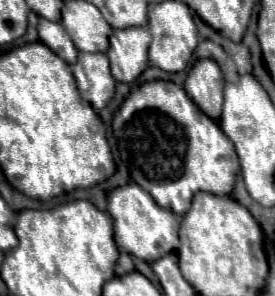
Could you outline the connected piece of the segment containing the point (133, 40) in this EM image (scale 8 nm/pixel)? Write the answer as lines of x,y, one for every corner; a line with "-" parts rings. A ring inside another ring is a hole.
137,26
125,28
125,30
115,30
111,34
109,42
111,42
111,52
117,56
117,58
113,58
117,62
117,64
113,64
113,66
117,66
113,70
119,72
117,82
135,82
139,78
139,74
147,68
147,48
151,42
149,32
145,28
137,28

